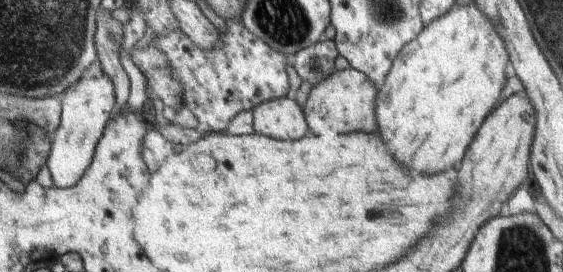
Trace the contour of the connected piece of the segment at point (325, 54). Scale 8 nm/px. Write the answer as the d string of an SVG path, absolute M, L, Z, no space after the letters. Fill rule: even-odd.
M324 38L313 48L303 48L295 52L287 62L291 62L301 81L315 87L337 71L335 60L339 55L334 39Z

